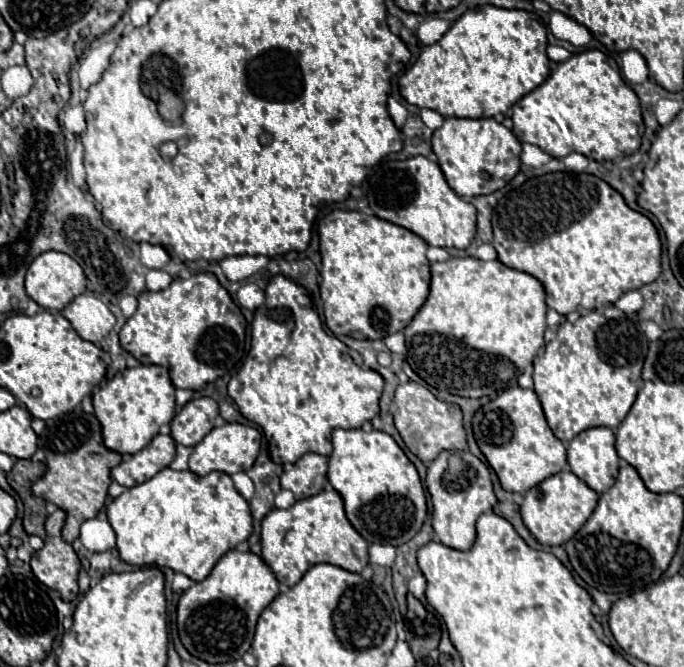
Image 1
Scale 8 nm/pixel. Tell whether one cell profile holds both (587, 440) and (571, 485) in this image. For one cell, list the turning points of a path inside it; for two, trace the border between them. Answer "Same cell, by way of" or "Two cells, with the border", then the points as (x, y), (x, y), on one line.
Two cells, with the border (567, 467), (569, 470), (572, 470), (572, 473), (578, 479), (584, 481), (590, 489), (596, 491), (599, 496)

